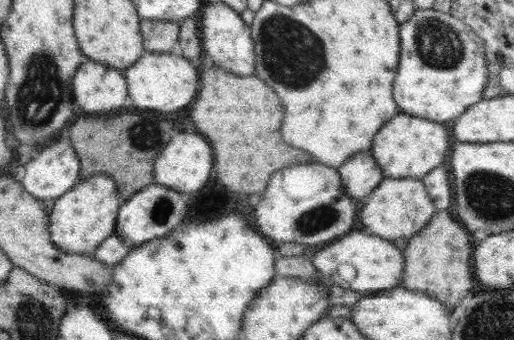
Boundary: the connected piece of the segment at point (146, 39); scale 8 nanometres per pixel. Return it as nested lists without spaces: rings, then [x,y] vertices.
[[[143,19],[140,21],[145,52],[172,53],[181,55],[178,41],[180,25],[175,21]]]

